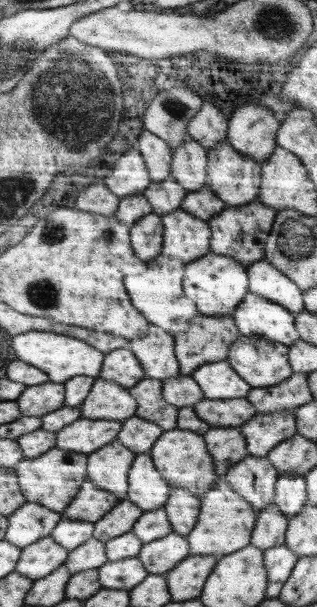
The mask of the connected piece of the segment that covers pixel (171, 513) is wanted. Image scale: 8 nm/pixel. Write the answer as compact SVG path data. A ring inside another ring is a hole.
M173 489L170 500L163 507L172 526L172 532L188 536L199 522L200 498L185 489Z

